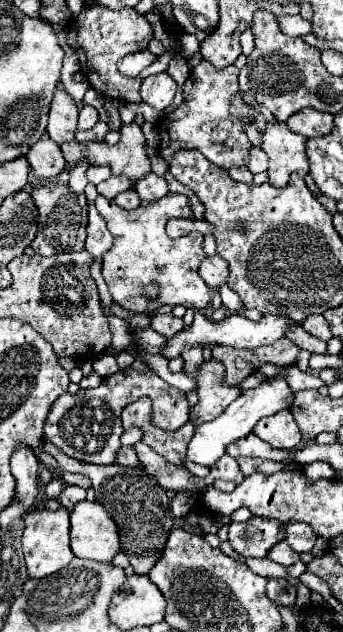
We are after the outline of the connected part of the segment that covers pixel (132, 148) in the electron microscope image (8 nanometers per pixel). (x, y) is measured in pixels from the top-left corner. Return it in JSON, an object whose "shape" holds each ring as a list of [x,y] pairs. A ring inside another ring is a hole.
{"shape":[[[126,124],[120,136],[120,142],[108,146],[106,142],[78,142],[72,140],[62,146],[62,154],[68,164],[78,162],[80,158],[88,158],[94,166],[110,164],[112,174],[126,176],[132,182],[142,180],[152,168],[150,158],[146,154],[144,134],[138,124]]]}

